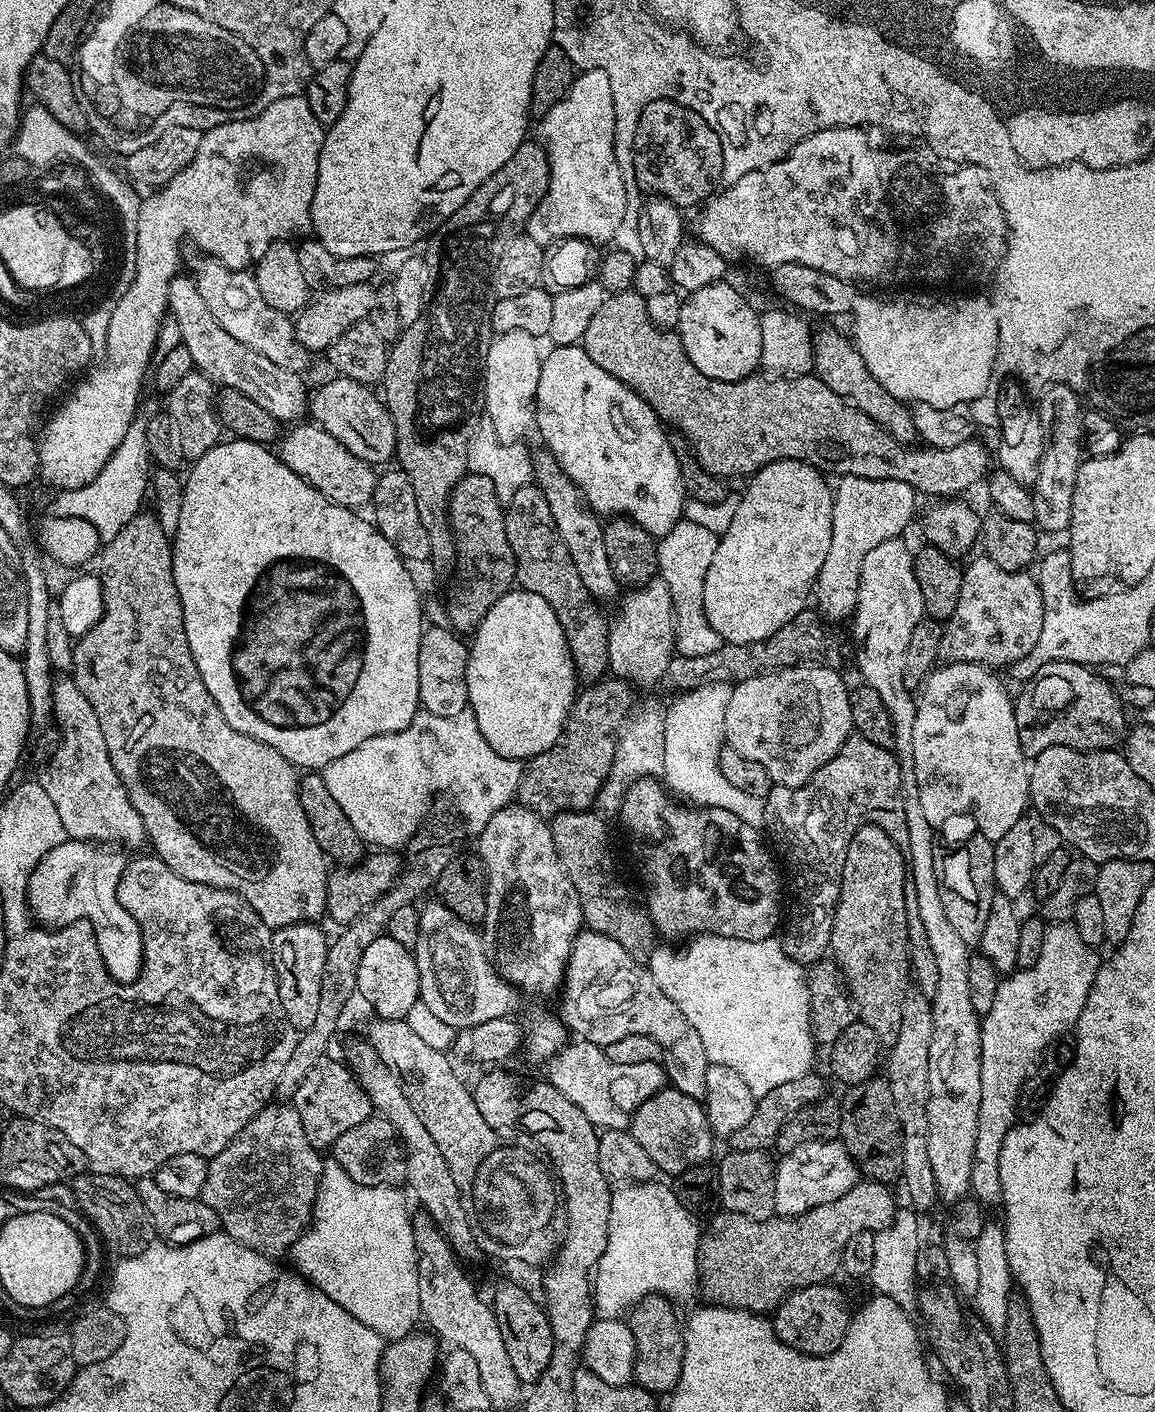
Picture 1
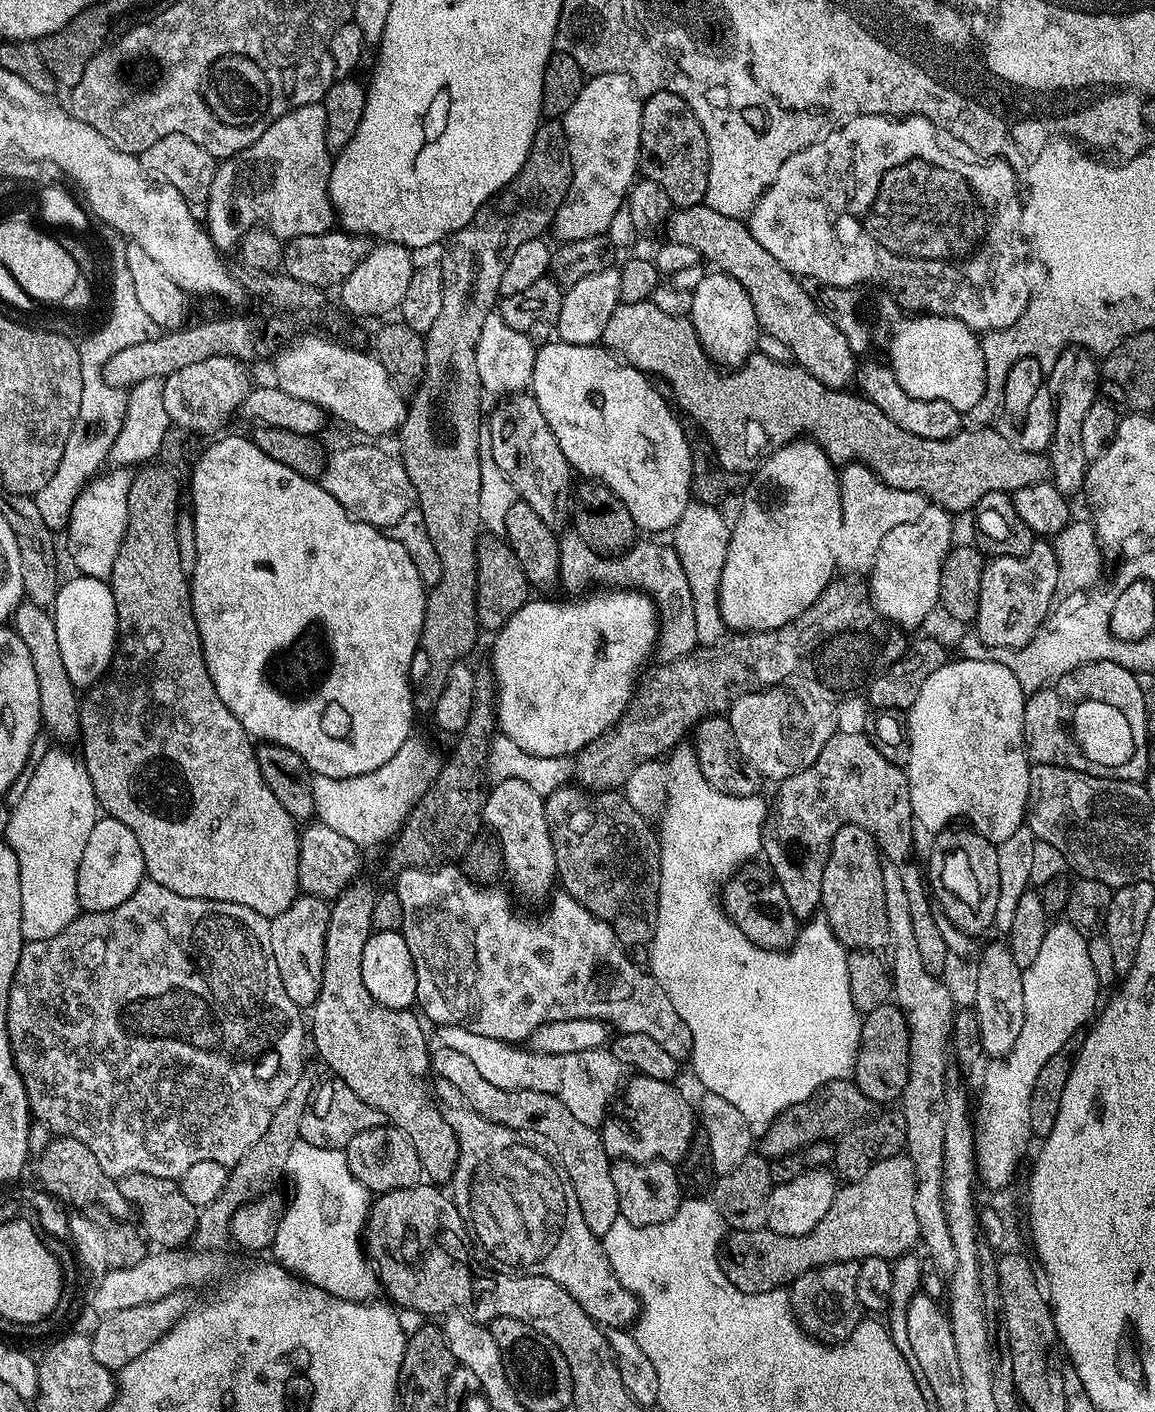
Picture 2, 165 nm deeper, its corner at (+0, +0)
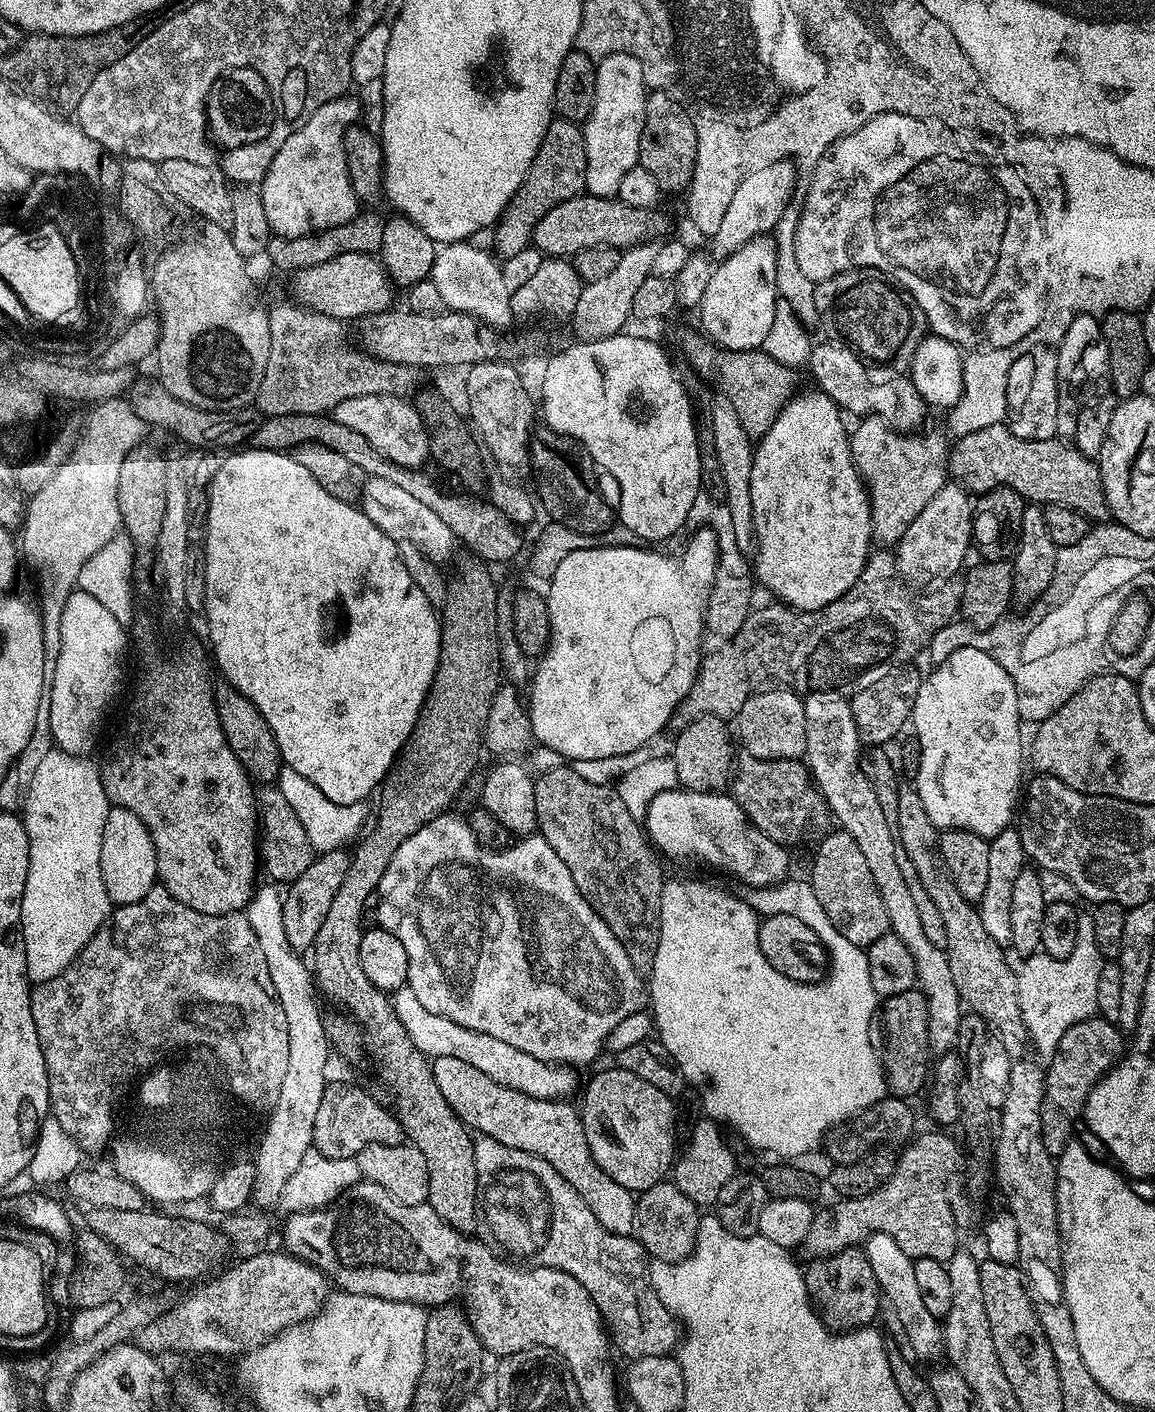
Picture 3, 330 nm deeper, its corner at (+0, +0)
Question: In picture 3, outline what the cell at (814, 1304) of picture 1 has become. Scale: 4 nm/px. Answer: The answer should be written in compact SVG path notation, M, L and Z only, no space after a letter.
M847 1248L833 1256L813 1259L809 1264L812 1265L804 1272L808 1299L825 1328L836 1334L855 1332L857 1328L869 1327L877 1319L882 1293L863 1250Z

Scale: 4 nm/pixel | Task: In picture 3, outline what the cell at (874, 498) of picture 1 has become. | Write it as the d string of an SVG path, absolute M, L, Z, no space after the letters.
M865 416L859 421L855 429L851 429L848 441L850 442L850 454L854 458L854 466L858 470L864 487L868 489L868 501L872 507L872 535L881 545L895 546L900 543L902 534L910 530L910 522L926 510L930 498L942 490L949 479L948 453L949 441L944 441L940 436L920 436L924 434L901 434L888 424L880 416Z

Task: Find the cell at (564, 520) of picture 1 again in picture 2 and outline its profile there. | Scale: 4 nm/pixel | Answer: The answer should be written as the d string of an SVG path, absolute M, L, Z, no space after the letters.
M513 394L501 399L500 404L492 412L492 421L486 424L486 440L494 454L494 462L498 462L498 470L506 474L506 478L514 486L517 497L525 500L532 509L554 530L560 530L563 524L569 523L574 503L574 470L569 466L566 454L558 446L558 438L550 430L546 418L542 418L542 410L538 410L538 402L531 394Z

